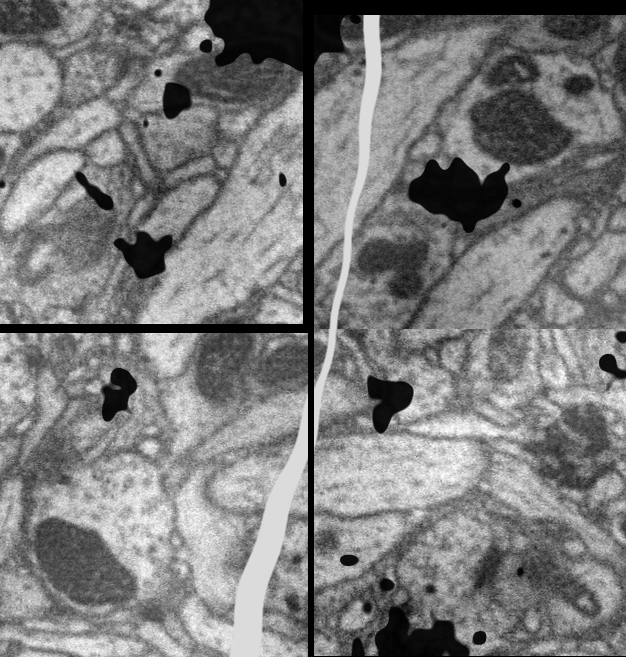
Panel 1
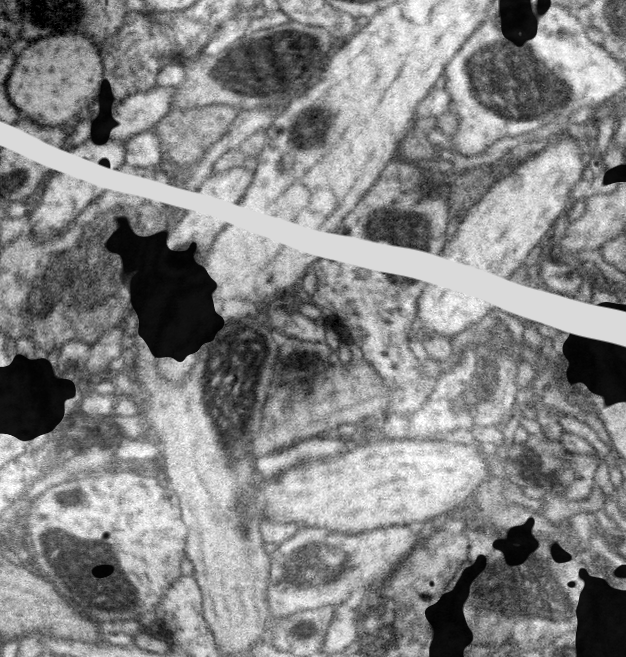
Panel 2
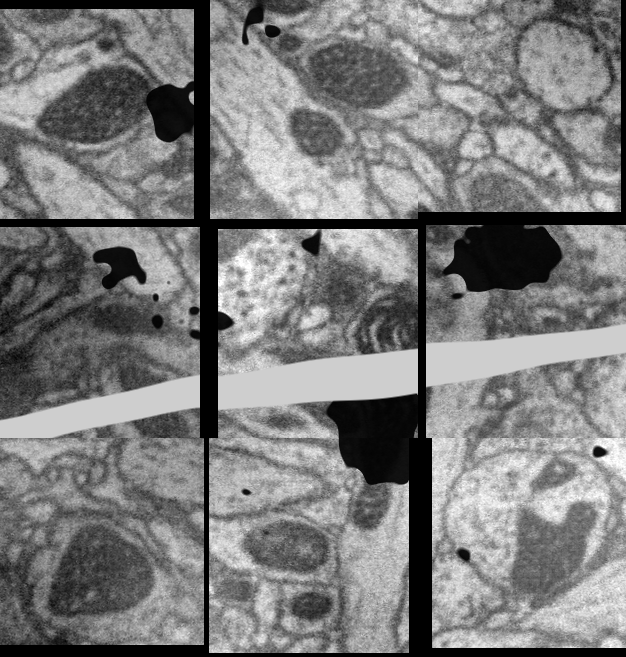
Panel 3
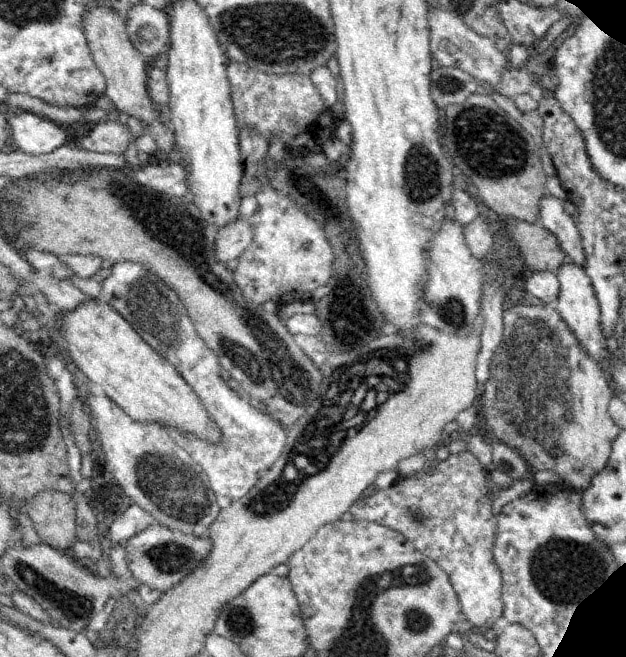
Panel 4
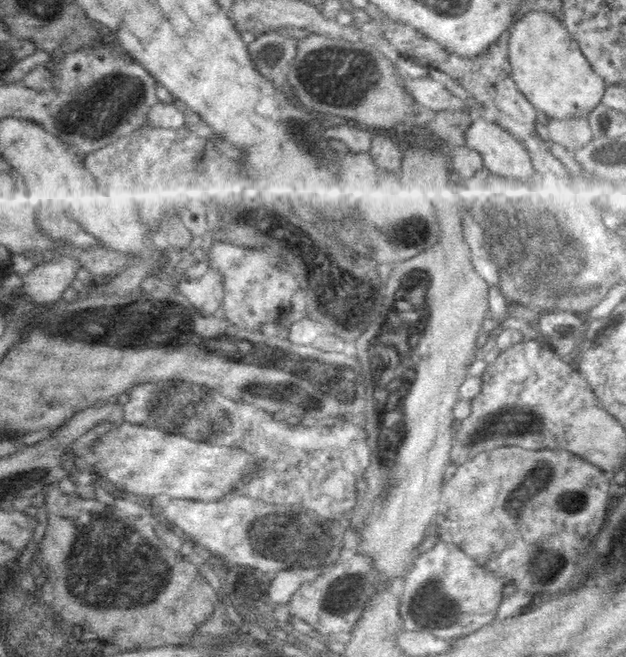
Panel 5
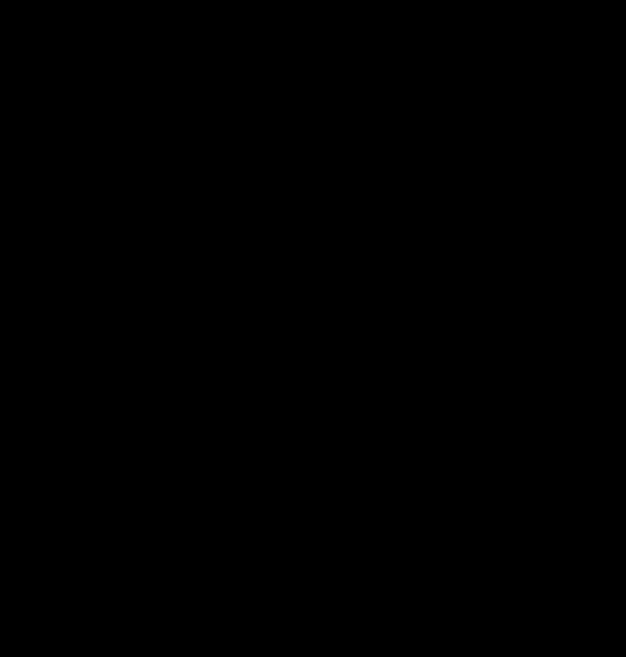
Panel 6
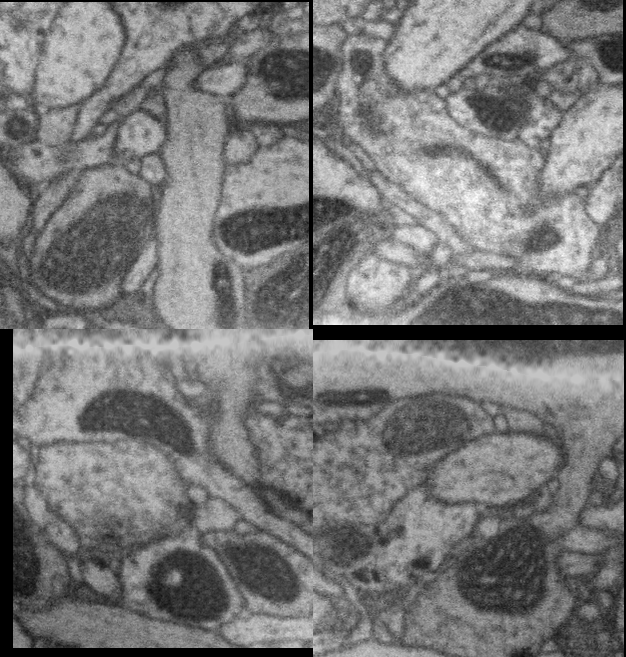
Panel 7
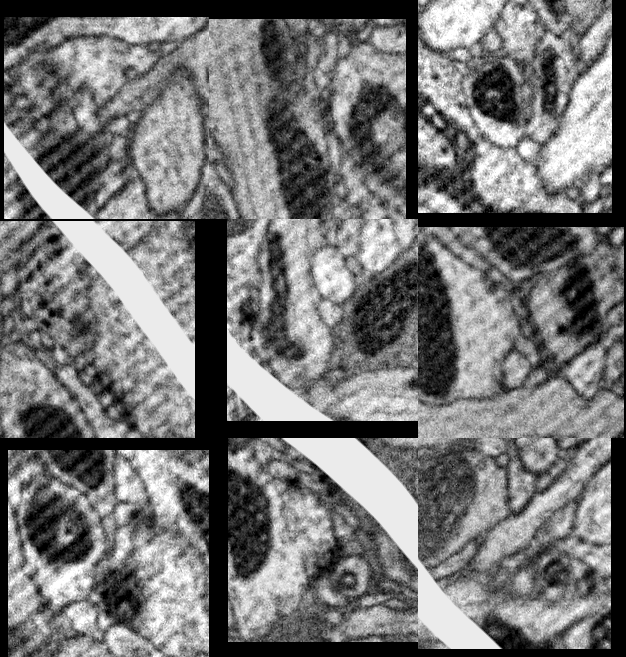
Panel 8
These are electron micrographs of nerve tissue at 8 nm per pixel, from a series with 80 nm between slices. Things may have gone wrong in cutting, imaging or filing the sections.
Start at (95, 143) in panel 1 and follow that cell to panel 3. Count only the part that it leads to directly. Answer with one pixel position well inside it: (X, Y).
(476, 145)

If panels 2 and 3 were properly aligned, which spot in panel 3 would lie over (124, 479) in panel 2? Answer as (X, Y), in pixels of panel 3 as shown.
(509, 456)

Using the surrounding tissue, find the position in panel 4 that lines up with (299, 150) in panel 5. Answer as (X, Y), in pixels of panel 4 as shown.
(410, 177)

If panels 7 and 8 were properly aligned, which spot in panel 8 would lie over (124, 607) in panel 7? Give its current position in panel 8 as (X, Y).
(43, 592)

